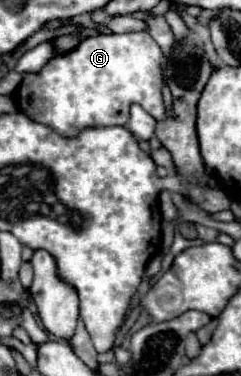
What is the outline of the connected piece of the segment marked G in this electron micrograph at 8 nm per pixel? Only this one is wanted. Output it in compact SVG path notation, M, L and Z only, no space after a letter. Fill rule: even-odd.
M148 32L90 36L80 42L78 48L52 58L40 72L24 74L24 80L16 92L16 104L28 118L54 128L62 136L76 136L88 126L124 126L128 122L128 108L134 102L138 102L156 120L162 120L164 102L160 88L160 58L160 46Z

